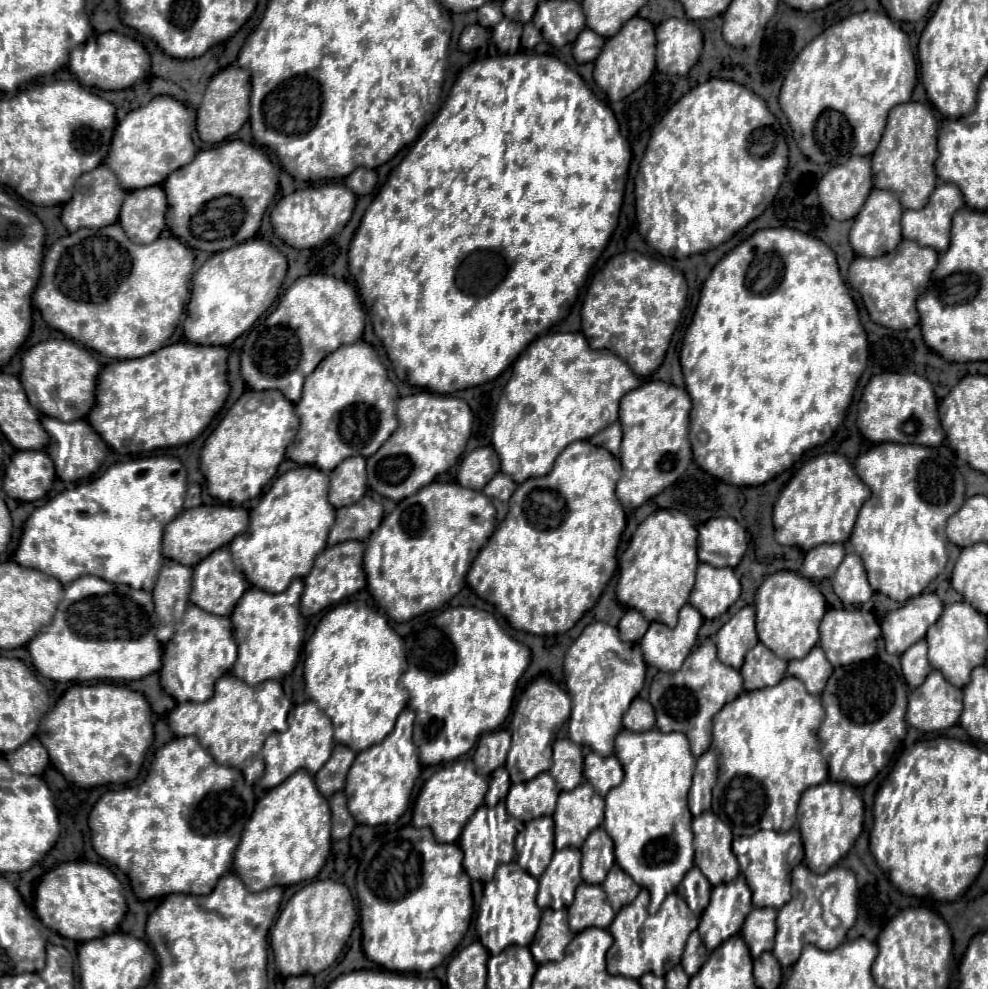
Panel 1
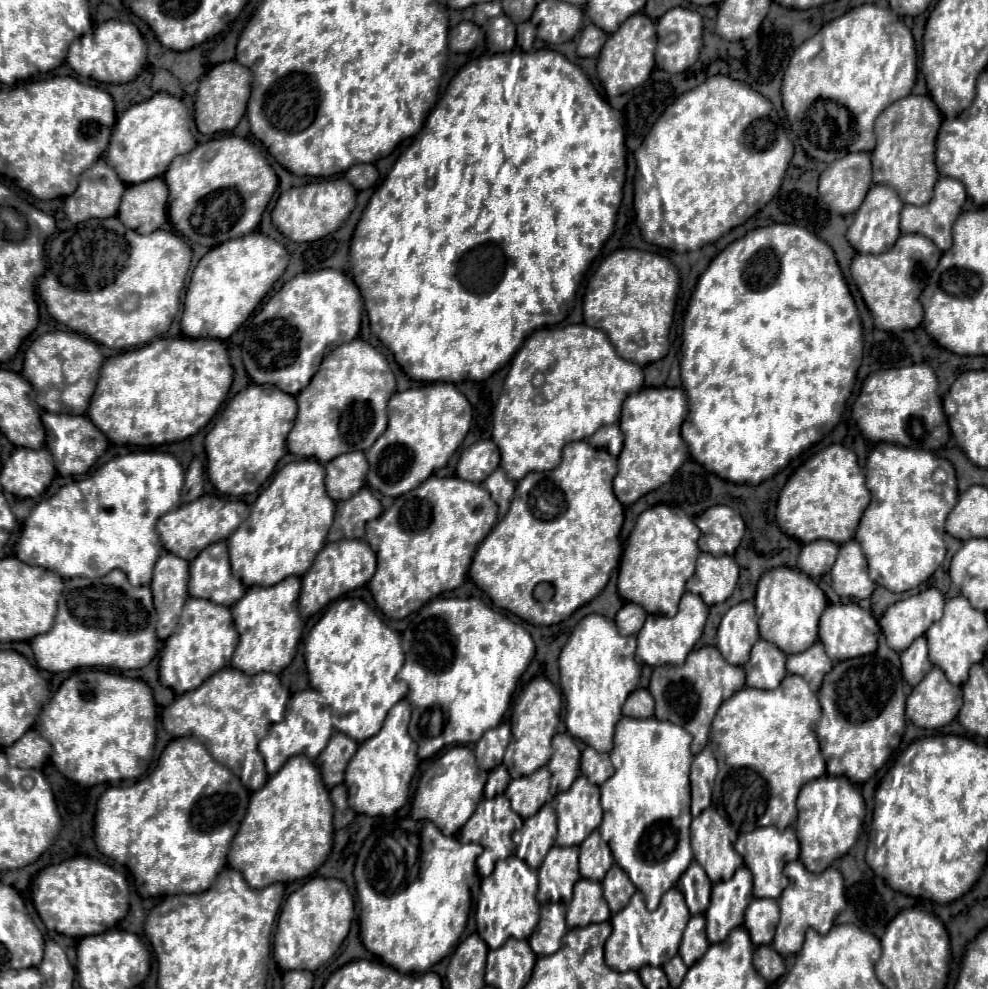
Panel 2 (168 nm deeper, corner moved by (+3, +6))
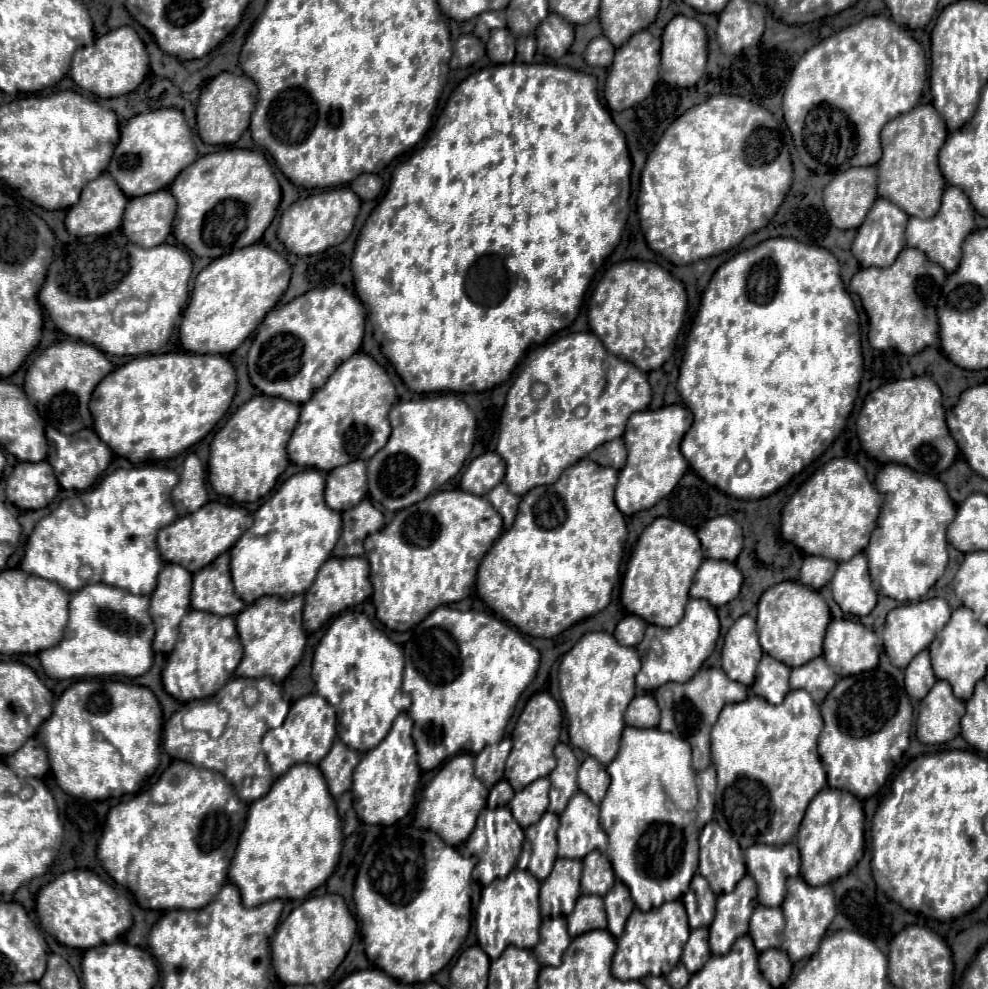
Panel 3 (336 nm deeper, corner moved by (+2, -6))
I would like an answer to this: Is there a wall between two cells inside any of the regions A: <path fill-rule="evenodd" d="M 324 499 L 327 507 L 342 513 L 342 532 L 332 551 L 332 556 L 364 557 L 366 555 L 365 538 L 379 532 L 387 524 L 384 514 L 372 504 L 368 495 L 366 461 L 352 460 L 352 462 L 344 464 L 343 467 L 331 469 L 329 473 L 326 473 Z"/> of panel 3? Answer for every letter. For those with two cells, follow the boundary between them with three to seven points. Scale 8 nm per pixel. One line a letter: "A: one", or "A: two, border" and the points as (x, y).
A: two, border (368, 496), (365, 496), (354, 506), (341, 512)

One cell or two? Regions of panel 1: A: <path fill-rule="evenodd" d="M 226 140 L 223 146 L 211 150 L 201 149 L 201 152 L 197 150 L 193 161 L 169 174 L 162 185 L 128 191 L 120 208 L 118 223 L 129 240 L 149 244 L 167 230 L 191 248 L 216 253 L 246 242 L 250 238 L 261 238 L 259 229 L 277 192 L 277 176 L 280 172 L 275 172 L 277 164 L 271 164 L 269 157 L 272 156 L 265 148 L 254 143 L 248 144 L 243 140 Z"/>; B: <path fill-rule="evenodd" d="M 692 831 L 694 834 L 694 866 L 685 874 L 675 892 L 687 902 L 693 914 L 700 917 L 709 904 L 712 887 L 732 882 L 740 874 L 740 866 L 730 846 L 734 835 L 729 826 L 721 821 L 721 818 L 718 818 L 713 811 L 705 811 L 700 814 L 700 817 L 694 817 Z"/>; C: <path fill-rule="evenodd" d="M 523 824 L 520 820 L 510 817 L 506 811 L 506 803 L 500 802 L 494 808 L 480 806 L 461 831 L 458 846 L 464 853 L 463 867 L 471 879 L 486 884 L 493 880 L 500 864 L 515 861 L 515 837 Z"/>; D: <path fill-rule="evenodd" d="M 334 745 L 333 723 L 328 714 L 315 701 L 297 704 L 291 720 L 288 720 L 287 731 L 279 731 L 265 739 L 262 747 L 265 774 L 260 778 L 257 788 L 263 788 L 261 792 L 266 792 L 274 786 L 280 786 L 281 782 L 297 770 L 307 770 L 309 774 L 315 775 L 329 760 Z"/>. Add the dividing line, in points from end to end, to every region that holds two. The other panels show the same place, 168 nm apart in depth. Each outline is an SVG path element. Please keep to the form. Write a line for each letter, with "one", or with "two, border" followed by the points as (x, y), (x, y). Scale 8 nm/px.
A: two, border (162, 184), (167, 206), (165, 211), (165, 226), (167, 229)
B: two, border (694, 865), (704, 875), (712, 886)
C: one
D: one

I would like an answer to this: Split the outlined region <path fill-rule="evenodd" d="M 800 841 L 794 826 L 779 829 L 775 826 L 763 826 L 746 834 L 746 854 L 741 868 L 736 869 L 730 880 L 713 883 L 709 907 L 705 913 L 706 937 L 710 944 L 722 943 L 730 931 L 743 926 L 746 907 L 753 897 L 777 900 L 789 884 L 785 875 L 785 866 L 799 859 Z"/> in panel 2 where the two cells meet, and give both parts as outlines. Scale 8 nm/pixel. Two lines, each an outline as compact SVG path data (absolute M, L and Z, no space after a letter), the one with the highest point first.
M763 826L746 834L746 854L743 865L749 868L753 876L753 897L777 900L789 884L785 875L785 866L799 859L800 841L794 826L779 829L775 826Z
M747 866L736 869L730 880L713 883L705 913L706 937L710 944L722 943L730 931L743 926L746 907L753 900L753 876Z

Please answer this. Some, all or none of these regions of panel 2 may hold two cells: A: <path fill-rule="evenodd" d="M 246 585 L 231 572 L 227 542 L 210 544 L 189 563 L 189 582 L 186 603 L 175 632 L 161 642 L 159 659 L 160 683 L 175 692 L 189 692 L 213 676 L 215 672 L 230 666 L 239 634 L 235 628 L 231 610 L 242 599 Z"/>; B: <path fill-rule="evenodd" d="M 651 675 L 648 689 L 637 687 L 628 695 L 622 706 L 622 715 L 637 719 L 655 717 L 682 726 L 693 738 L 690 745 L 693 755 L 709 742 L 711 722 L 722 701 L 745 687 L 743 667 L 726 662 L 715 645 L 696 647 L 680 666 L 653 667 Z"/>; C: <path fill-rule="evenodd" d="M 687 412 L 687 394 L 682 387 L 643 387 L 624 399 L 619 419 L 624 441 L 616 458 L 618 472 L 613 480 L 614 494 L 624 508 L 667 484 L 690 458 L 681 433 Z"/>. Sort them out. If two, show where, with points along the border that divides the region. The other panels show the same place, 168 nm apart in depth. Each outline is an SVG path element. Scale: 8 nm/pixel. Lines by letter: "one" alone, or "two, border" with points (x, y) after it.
A: two, border (189, 597), (209, 599), (228, 607)
B: two, border (648, 688), (649, 694), (654, 700), (655, 716)
C: one

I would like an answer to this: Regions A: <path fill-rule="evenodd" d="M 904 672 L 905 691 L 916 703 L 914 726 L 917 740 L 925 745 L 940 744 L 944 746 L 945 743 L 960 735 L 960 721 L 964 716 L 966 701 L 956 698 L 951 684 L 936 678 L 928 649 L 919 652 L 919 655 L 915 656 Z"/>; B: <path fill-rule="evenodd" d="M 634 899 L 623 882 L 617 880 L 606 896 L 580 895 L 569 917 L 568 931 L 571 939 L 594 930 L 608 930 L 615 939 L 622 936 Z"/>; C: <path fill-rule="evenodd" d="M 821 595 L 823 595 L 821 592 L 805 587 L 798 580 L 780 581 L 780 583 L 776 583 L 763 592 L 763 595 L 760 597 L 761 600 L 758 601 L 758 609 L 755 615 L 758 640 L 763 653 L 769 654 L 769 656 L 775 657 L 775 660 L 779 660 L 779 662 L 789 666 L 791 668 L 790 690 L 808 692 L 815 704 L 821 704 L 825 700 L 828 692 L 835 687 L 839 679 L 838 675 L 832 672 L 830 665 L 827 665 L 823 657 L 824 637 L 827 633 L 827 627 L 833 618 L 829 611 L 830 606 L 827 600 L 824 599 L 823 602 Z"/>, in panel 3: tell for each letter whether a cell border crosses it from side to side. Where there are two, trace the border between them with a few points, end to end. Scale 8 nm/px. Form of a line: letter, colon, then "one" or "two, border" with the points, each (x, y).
A: two, border (937, 679), (926, 694), (915, 702)
B: two, border (603, 897), (602, 902), (607, 921), (606, 929)
C: two, border (822, 655), (806, 662), (791, 668)

